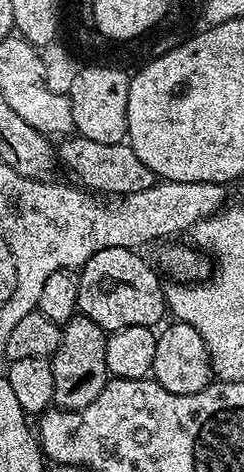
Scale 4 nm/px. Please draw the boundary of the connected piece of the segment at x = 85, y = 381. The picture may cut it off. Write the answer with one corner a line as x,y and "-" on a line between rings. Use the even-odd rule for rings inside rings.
82,313
62,324
62,329
59,350
50,356
55,386
54,406
64,411
80,411
85,409
85,405
89,405
89,401
95,401
97,393
101,393
101,389
107,384
109,376
105,365
105,345
108,332

